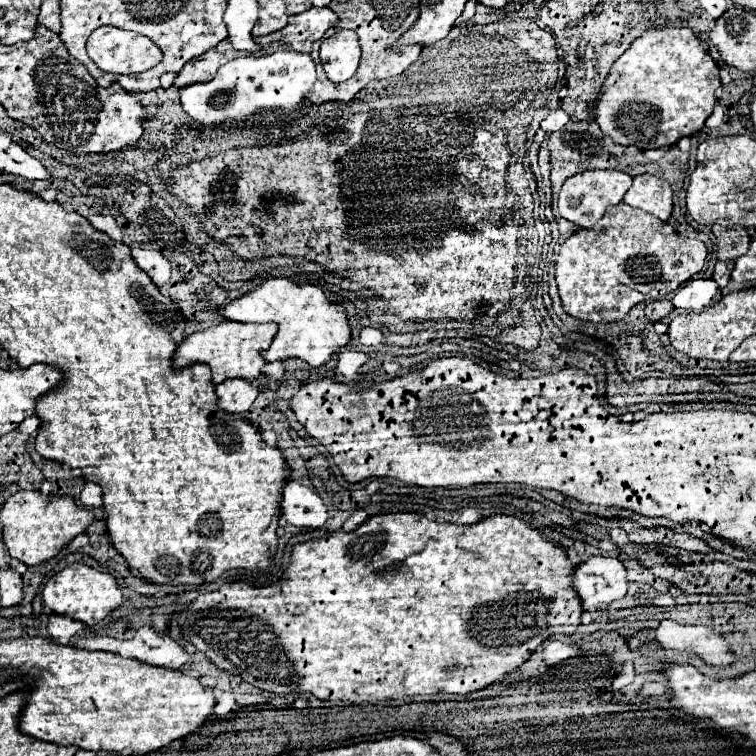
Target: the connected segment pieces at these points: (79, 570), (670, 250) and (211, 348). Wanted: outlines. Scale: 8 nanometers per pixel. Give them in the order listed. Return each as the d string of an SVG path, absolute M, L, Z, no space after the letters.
M73 562L63 570L55 572L43 586L41 596L43 596L43 604L55 614L67 614L89 626L101 622L105 616L109 616L111 610L115 610L121 604L121 588L115 576L107 572L99 572L83 562Z
M617 204L591 228L581 228L565 240L555 262L555 278L559 296L567 314L591 322L617 322L635 304L645 300L661 300L665 294L675 292L685 280L693 278L707 262L707 246L695 238L683 238L669 222L663 222L639 208Z
M225 320L219 326L207 328L203 332L195 332L183 340L183 344L177 348L177 354L173 358L177 368L203 362L209 364L213 372L213 382L219 384L227 378L243 378L243 380L257 380L263 372L263 366L267 364L263 358L263 352L271 346L273 338L277 334L275 322L267 324L241 324Z

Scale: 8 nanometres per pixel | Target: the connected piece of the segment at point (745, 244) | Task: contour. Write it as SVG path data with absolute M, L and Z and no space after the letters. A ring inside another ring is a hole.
M715 224L713 236L717 240L717 258L719 260L735 260L749 250L751 238L749 238L747 230L741 226L725 228L725 226Z

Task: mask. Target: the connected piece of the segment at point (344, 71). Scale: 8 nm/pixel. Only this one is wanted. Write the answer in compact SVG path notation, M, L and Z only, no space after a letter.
M341 30L321 44L321 64L331 82L349 80L361 60L359 38L351 30Z

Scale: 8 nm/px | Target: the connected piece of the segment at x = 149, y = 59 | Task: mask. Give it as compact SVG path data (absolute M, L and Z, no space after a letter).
M99 26L87 40L87 54L97 64L97 68L113 74L139 74L151 70L163 60L163 52L159 46L155 46L155 42L151 42L151 38L117 26Z

